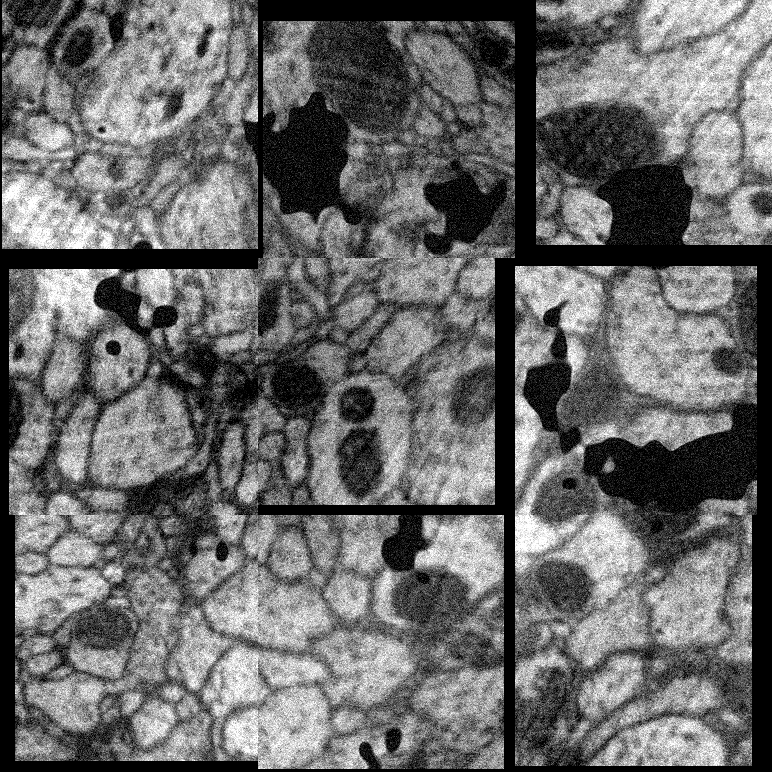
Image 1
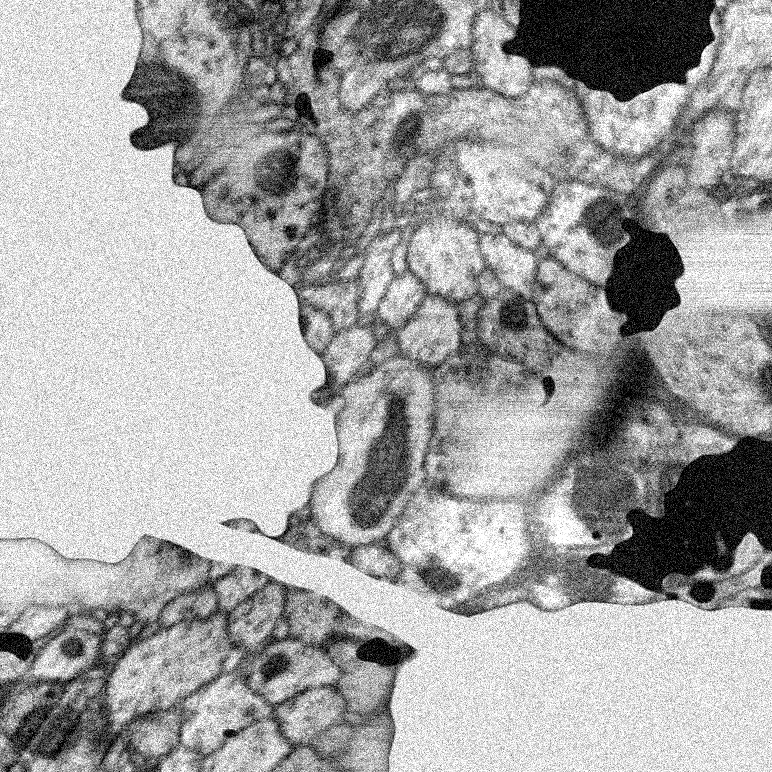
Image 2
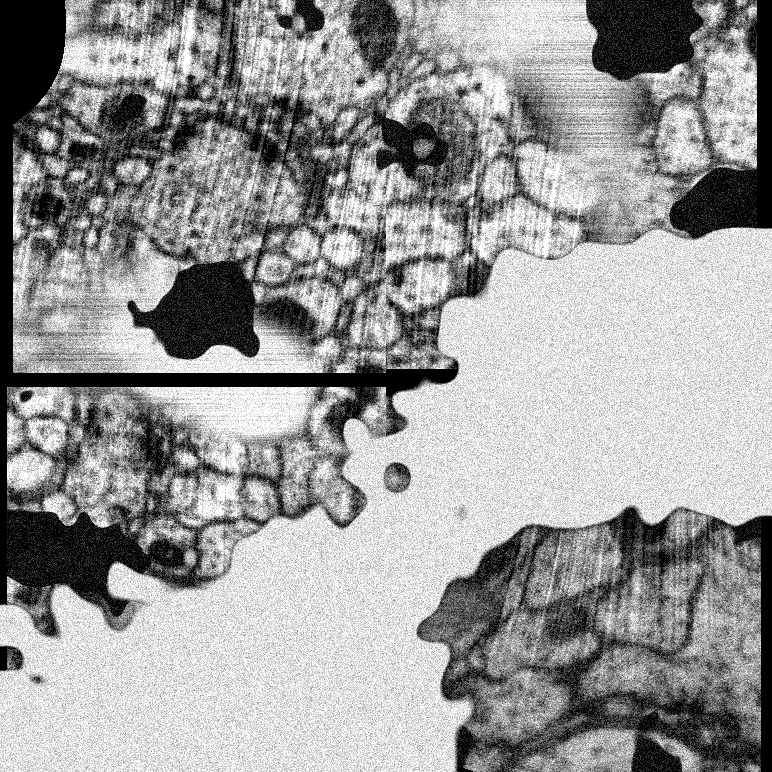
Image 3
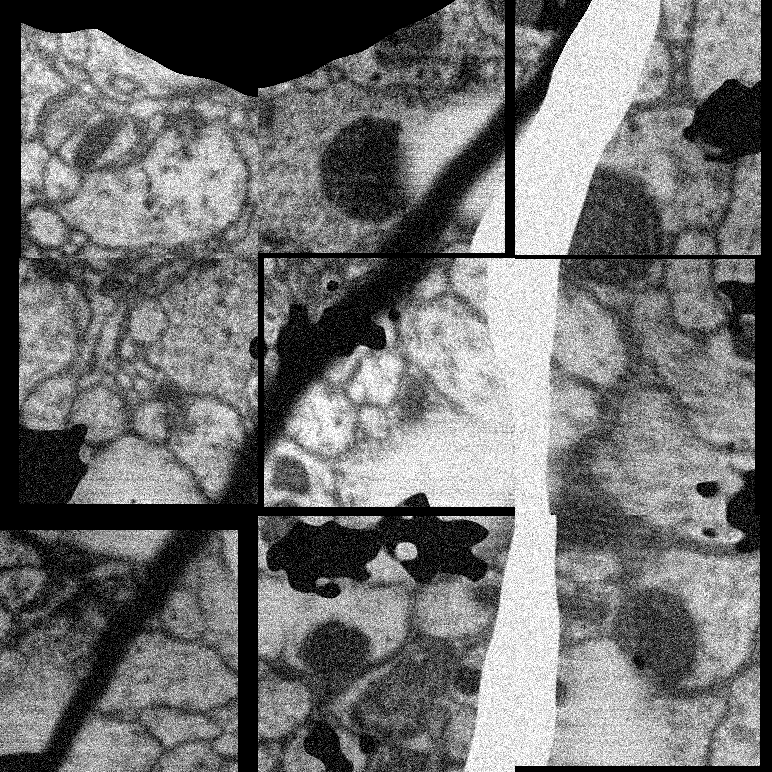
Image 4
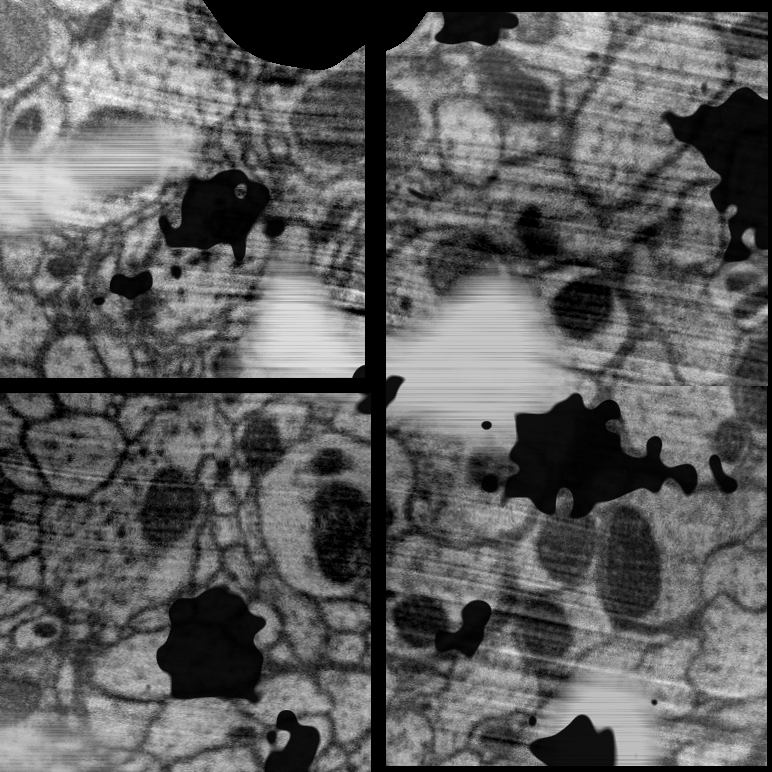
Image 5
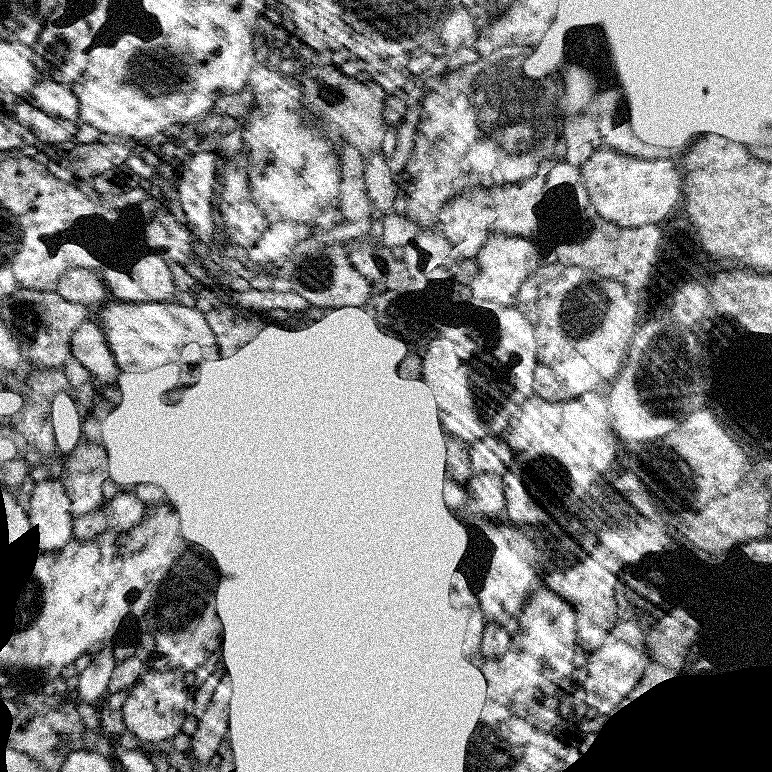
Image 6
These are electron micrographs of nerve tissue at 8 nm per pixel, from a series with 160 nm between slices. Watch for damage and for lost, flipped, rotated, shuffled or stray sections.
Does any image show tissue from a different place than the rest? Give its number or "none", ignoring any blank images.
none

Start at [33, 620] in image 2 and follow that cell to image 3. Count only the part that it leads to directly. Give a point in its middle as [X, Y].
[29, 469]

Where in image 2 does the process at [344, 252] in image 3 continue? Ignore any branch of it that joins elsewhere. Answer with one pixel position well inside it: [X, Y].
[404, 296]

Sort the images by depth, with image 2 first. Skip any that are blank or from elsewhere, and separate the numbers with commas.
2, 5, 6, 1, 4, 3

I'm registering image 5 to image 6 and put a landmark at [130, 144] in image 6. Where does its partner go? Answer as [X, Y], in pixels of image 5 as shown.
[67, 226]

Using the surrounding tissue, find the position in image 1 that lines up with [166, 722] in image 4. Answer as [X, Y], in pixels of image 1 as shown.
[273, 654]

